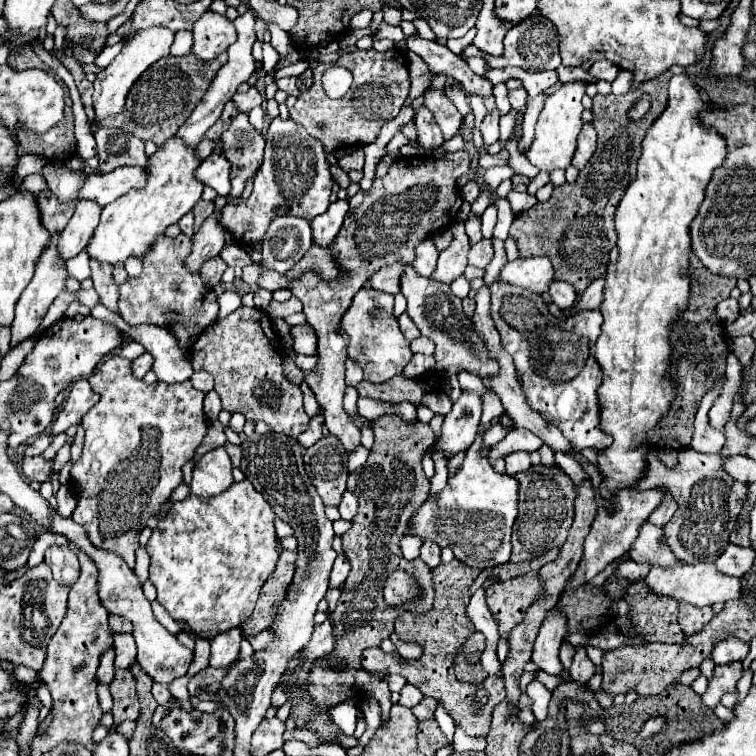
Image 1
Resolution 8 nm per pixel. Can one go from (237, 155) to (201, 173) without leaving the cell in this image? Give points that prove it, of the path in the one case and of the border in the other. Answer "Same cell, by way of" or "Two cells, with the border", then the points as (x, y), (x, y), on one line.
Two cells, with the border (221, 153), (230, 162), (231, 165), (231, 191), (229, 195)

